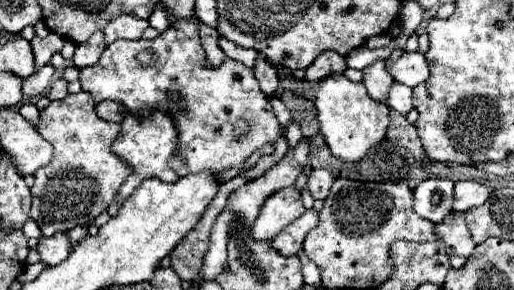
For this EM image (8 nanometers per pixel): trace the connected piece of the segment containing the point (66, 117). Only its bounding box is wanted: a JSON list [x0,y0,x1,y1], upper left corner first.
[31,91,133,237]

